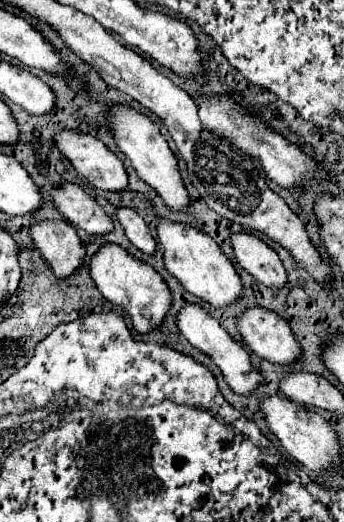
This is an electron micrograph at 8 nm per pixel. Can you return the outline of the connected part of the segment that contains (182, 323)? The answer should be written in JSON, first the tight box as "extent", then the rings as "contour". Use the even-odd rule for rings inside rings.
{"extent":[178,305,262,397],"contour":[[[186,305],[186,307],[178,313],[178,329],[180,329],[180,333],[182,333],[196,349],[200,349],[202,353],[206,353],[206,355],[218,365],[218,369],[222,371],[226,383],[230,385],[230,389],[232,389],[234,393],[248,397],[248,395],[252,395],[252,393],[262,385],[262,375],[260,375],[258,369],[252,367],[248,351],[246,351],[238,341],[234,341],[234,339],[228,335],[228,331],[226,331],[224,327],[220,327],[220,323],[218,323],[214,317],[210,317],[200,305]]]}

